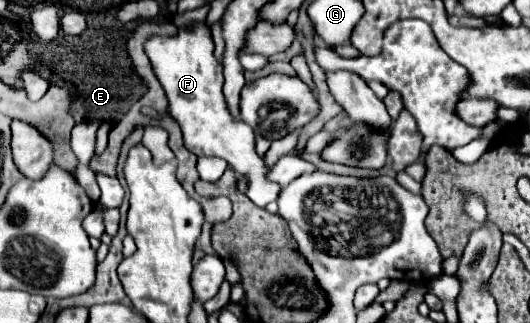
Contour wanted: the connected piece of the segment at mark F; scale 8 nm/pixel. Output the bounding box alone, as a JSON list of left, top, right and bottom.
[146,22,282,208]

